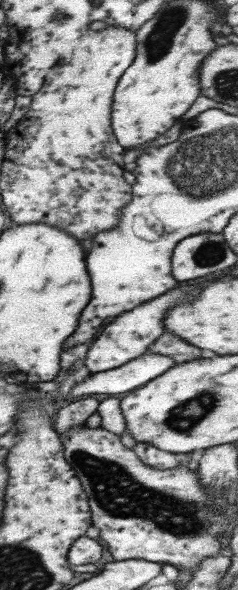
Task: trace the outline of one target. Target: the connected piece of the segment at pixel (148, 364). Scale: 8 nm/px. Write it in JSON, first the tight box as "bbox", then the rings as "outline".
{"bbox":[68,354,174,396],"outline":[[[142,354],[134,360],[128,360],[124,366],[106,370],[106,372],[98,372],[92,376],[84,376],[82,382],[78,382],[72,390],[68,390],[68,394],[72,396],[80,396],[80,394],[122,394],[122,392],[132,392],[144,384],[148,384],[150,380],[158,378],[160,374],[164,374],[174,362],[168,356],[160,356],[160,354]]]}

